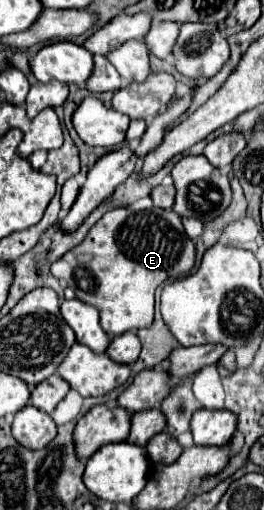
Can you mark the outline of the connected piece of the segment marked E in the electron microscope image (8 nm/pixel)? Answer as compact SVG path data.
M114 208L90 228L82 244L68 250L50 270L76 292L78 300L100 312L100 326L108 336L118 336L132 328L148 328L154 320L156 288L172 276L190 272L192 266L194 242L186 236L176 212Z

